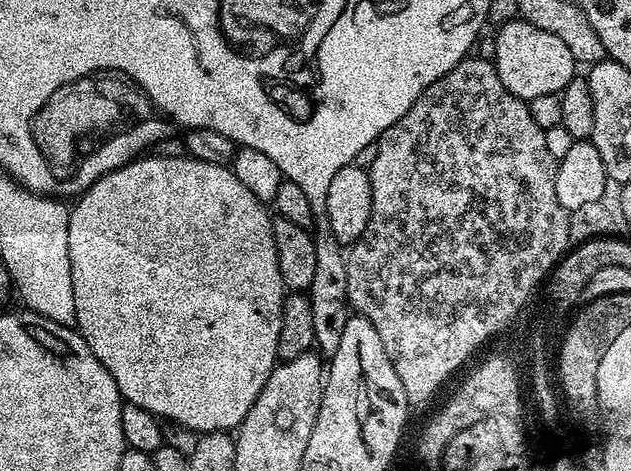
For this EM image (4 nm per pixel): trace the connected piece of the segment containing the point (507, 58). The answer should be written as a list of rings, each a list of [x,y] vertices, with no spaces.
[[[521,18],[499,25],[496,32],[496,56],[494,63],[502,86],[525,102],[541,94],[559,94],[577,75],[578,63],[571,56],[568,46],[555,34],[540,30]]]

